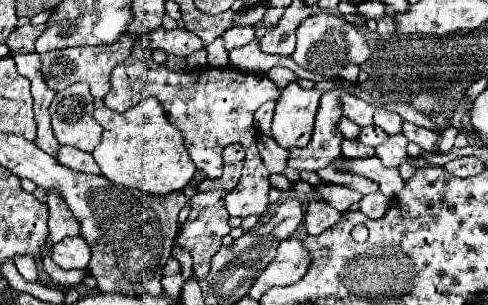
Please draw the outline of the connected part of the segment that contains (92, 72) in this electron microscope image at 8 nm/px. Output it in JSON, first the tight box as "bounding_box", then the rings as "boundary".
{"bounding_box":[42,35,134,97],"boundary":[[[122,35],[120,41],[112,45],[98,45],[98,47],[72,47],[72,49],[58,49],[42,55],[42,75],[50,89],[62,91],[76,81],[86,81],[94,97],[104,97],[110,91],[110,73],[116,65],[120,65],[132,53],[134,39],[132,35]]]}

